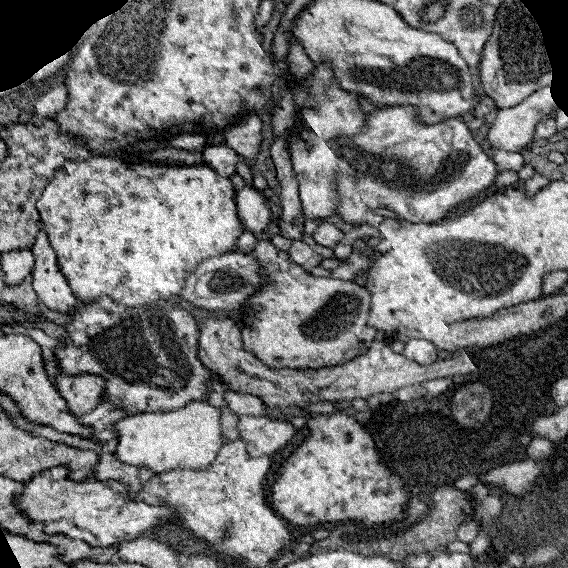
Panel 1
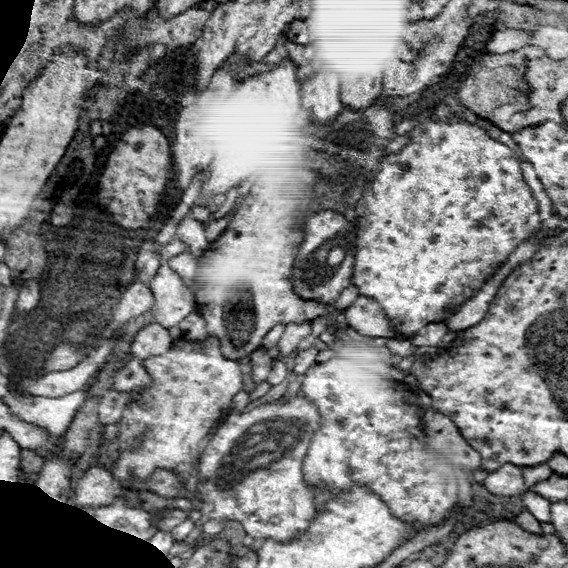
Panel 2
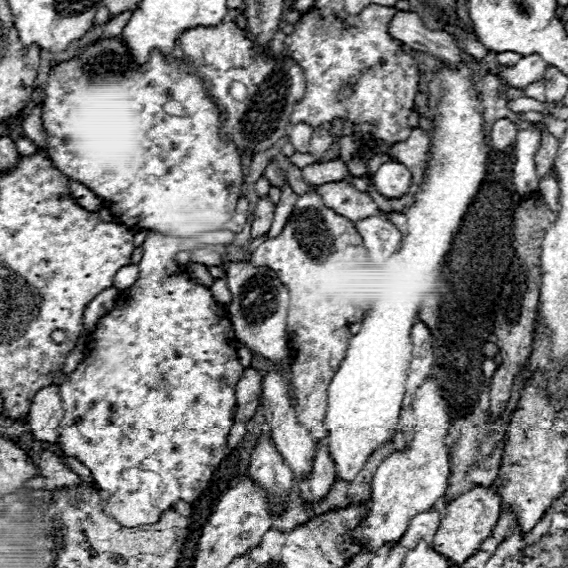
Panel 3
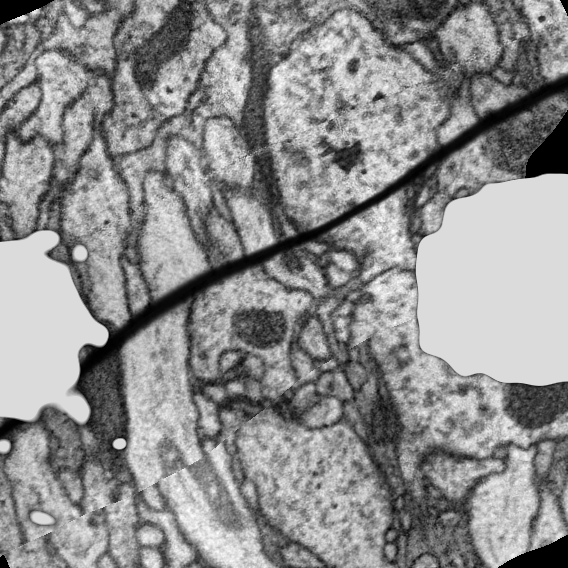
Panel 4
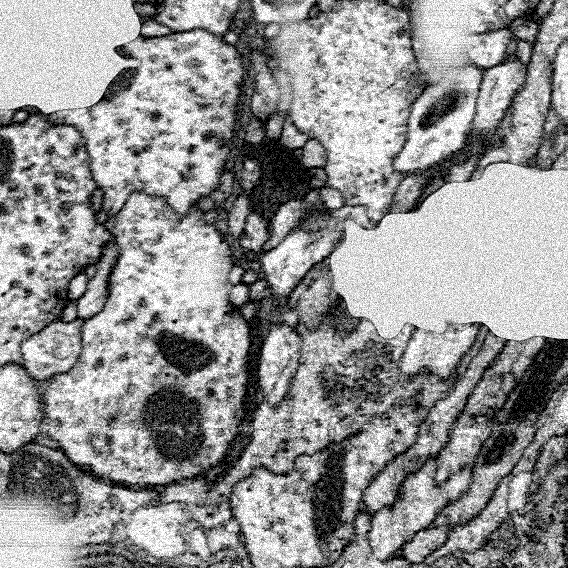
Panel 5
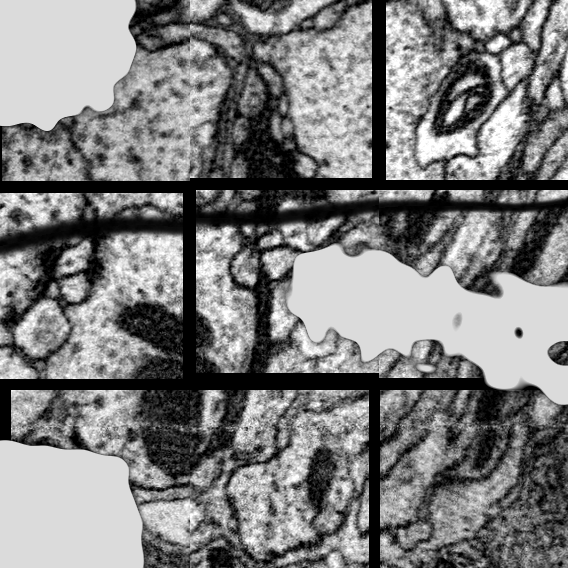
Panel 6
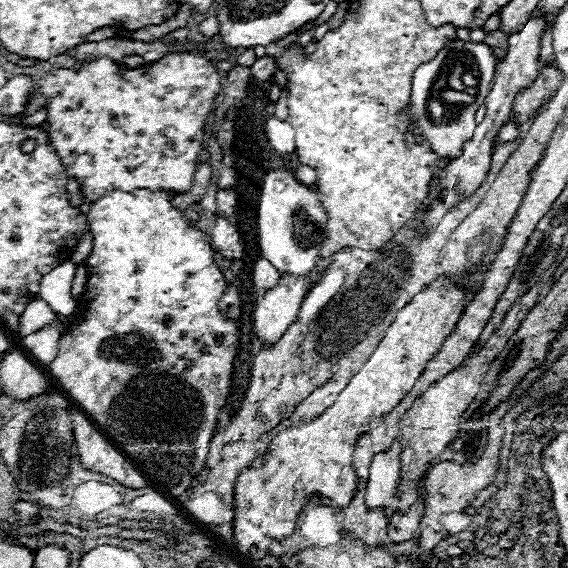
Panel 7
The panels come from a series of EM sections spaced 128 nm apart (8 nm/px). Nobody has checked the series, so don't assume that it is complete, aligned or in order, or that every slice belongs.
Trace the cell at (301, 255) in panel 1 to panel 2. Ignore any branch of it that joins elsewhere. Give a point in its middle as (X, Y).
(293, 332)

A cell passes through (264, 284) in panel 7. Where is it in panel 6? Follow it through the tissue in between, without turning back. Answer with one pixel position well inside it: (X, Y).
(269, 241)

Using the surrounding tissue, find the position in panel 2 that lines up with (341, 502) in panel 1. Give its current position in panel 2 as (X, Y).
(101, 176)

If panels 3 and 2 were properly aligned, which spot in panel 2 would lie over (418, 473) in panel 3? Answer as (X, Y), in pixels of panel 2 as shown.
(214, 63)

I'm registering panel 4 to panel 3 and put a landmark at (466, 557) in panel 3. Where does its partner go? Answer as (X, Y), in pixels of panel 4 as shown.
(2, 127)

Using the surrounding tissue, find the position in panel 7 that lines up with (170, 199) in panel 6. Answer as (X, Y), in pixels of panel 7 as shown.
(164, 189)

